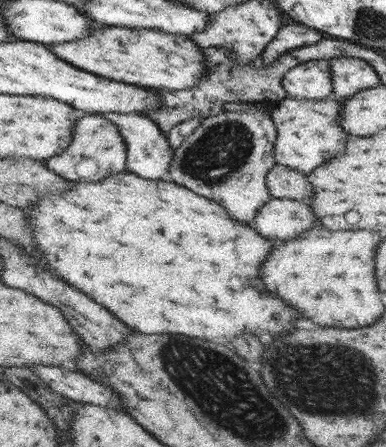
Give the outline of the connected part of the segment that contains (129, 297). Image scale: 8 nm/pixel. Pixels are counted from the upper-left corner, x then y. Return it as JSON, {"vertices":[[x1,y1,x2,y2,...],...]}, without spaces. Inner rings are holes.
{"vertices":[[126,170,124,173,110,175,110,178,104,178,102,182,71,181,68,190,60,191,60,196,58,193,52,194,50,198,42,196,34,207,24,209,28,210,30,218,34,218,34,238,38,238,38,246,42,246,42,256,44,256,48,268,56,270,56,274,64,282,68,282,76,290,84,292,86,296,90,296,94,302,106,306,120,322,128,324,130,328,136,328,138,332,144,332,144,334,168,332,168,334,186,334,192,338,206,338,206,340,214,340,214,338,232,340,234,336,240,336,242,332,254,332,254,328,266,330,270,334,282,334,284,326,296,318,294,316,296,310,290,306,286,308,282,300,272,298,272,294,268,294,264,290,264,284,258,278,258,268,264,262,264,258,268,256,270,248,274,246,274,241,262,235,253,225,234,222,230,218,229,211,221,203,196,194,193,190,188,190,173,180,142,178,141,175]]}

